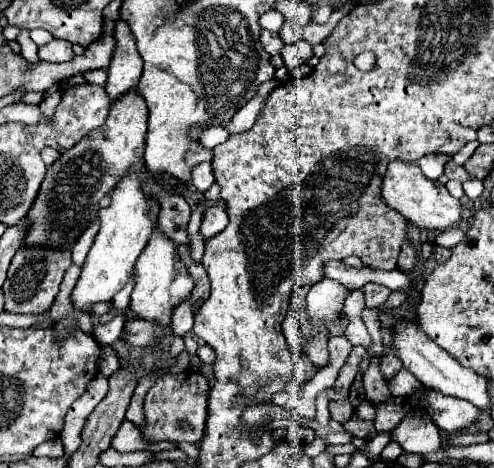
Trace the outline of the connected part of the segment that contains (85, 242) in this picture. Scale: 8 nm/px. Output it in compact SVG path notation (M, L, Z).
M94 222L86 230L84 230L84 232L77 239L71 251L72 261L76 265L82 266L85 262L89 248L94 242L94 238L96 237L99 228L99 222Z

